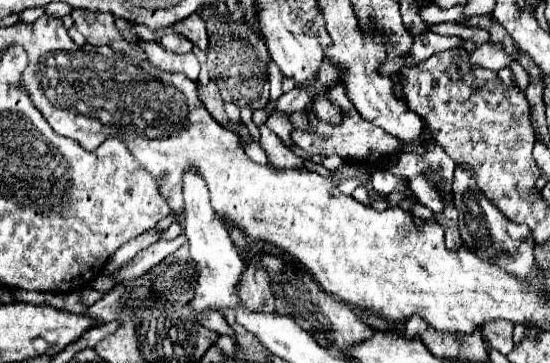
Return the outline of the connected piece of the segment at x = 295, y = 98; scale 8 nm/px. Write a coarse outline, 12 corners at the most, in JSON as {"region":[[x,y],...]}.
{"region":[[299,89],[271,101],[267,117],[283,113],[289,117],[295,111],[307,111],[307,93]]}

